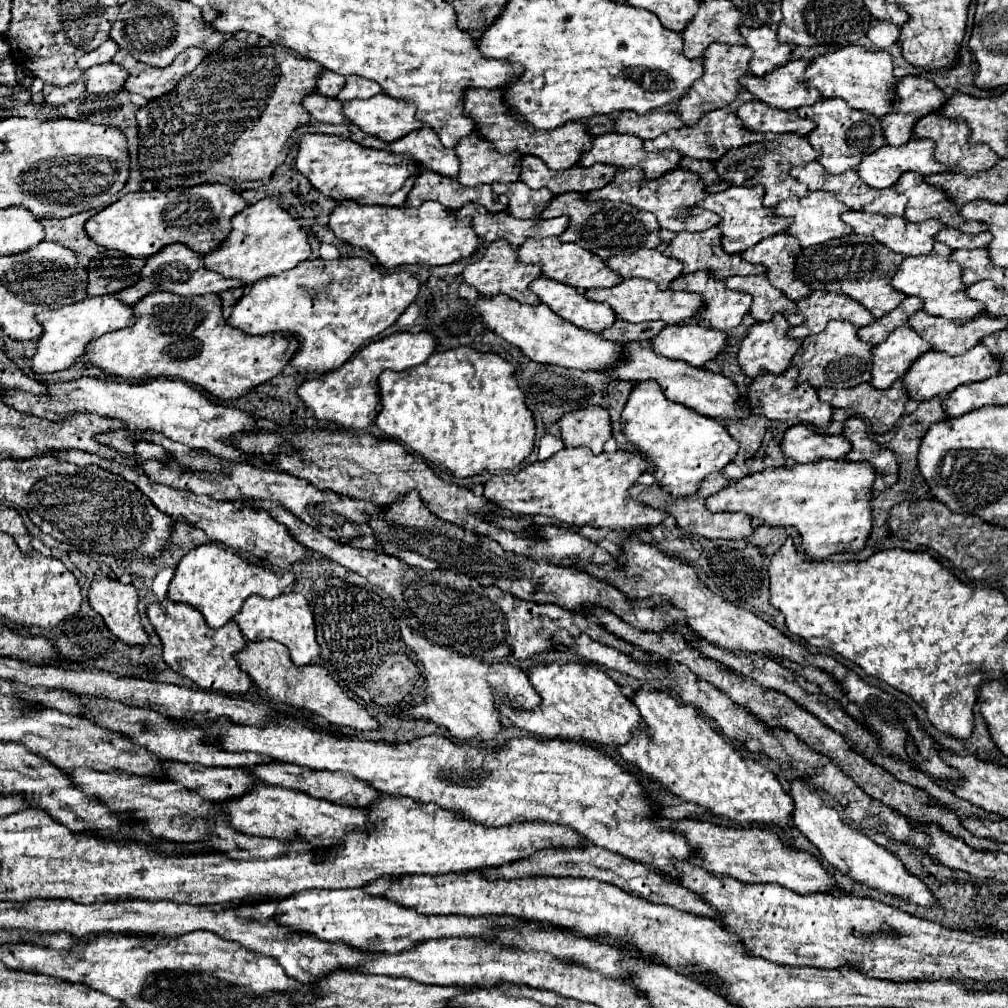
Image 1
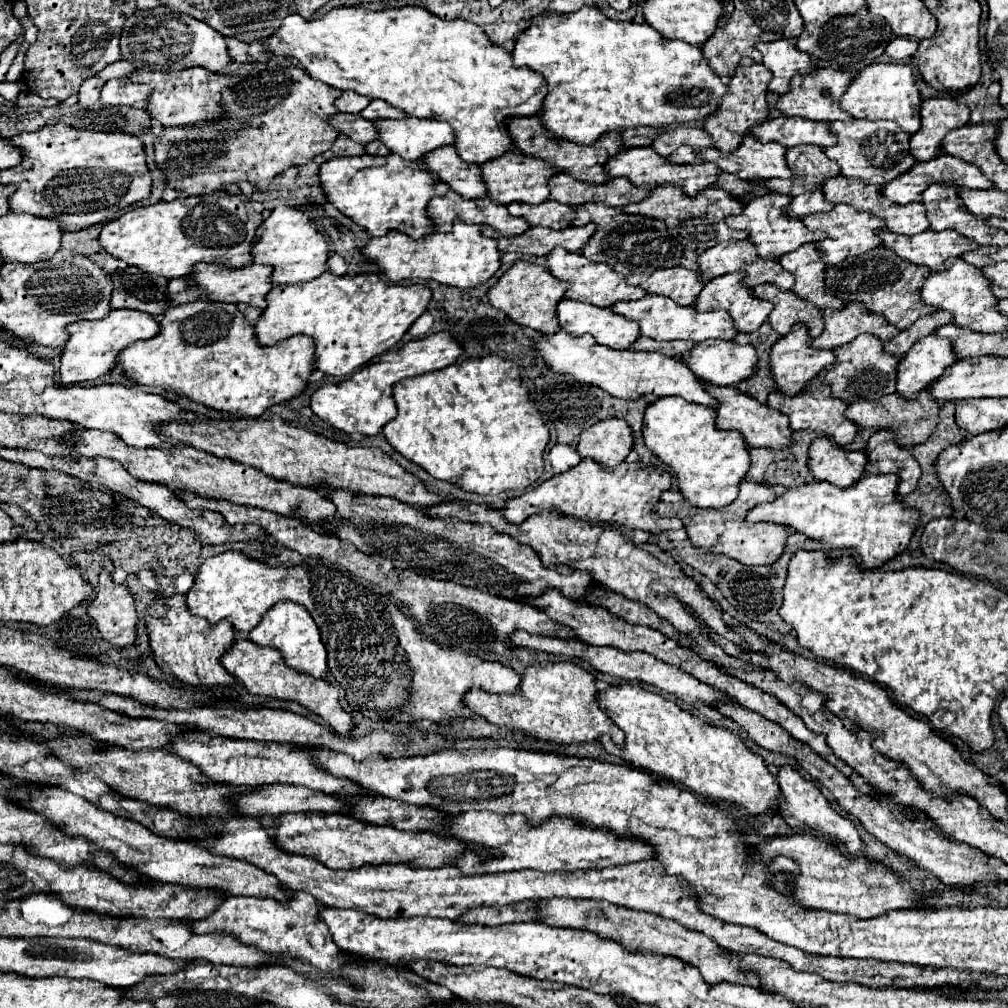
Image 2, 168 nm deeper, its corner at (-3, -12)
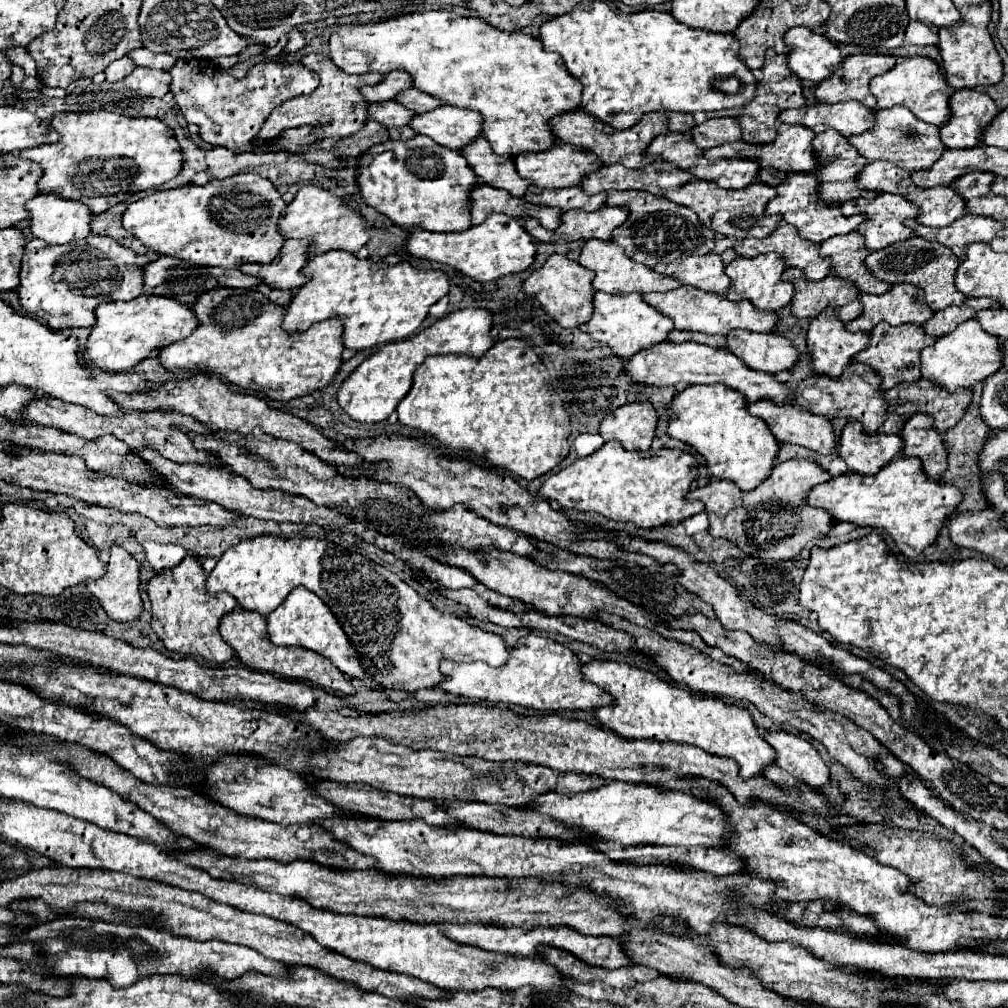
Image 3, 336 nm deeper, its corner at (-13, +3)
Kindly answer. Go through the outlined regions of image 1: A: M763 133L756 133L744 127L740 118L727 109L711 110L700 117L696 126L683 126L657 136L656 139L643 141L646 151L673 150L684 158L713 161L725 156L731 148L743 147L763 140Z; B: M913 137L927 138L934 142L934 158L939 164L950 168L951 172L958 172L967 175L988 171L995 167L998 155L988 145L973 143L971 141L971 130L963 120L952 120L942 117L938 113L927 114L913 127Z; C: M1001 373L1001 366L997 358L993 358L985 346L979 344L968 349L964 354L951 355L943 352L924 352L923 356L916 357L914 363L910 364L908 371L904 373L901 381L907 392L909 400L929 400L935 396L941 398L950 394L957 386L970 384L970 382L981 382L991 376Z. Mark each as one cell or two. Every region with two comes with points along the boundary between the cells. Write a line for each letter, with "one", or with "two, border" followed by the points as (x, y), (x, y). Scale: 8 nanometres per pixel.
A: one
B: one
C: one

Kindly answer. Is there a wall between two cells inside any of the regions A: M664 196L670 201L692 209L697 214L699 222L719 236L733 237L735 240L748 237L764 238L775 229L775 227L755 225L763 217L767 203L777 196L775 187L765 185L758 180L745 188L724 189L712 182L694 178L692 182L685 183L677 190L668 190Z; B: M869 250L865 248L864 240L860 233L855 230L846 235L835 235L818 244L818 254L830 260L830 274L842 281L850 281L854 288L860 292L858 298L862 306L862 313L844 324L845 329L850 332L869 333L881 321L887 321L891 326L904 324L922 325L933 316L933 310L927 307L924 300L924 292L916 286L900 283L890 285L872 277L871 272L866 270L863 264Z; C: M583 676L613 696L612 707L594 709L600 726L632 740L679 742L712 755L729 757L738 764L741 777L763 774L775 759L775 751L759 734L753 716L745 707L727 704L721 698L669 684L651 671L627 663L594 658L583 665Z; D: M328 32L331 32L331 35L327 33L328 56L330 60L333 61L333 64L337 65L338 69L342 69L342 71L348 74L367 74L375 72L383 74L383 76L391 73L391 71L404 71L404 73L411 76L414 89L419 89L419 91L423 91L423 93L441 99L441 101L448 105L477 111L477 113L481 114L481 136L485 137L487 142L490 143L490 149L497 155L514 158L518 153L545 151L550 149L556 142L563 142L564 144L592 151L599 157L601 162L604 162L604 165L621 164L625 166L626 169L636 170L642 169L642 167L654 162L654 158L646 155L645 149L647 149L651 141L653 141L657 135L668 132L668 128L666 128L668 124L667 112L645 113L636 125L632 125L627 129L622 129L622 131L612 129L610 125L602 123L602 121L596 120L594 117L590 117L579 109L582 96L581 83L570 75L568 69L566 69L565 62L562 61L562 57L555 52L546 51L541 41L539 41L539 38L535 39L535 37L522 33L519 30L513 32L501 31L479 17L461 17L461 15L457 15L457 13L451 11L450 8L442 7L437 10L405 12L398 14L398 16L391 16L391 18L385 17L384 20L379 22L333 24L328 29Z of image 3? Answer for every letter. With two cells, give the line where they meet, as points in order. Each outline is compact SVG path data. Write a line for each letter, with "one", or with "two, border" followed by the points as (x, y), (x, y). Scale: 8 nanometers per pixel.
A: one
B: two, border (892, 287), (882, 293), (862, 292), (860, 294)
C: one
D: two, border (578, 108), (555, 114), (547, 122), (556, 141)

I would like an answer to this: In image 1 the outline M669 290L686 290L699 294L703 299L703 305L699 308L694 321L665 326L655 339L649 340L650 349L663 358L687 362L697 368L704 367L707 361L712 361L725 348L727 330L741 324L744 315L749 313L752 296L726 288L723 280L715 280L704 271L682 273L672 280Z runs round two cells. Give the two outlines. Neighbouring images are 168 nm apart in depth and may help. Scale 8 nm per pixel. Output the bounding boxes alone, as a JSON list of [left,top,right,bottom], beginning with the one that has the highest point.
[[669,271,752,332],[649,321,727,368]]

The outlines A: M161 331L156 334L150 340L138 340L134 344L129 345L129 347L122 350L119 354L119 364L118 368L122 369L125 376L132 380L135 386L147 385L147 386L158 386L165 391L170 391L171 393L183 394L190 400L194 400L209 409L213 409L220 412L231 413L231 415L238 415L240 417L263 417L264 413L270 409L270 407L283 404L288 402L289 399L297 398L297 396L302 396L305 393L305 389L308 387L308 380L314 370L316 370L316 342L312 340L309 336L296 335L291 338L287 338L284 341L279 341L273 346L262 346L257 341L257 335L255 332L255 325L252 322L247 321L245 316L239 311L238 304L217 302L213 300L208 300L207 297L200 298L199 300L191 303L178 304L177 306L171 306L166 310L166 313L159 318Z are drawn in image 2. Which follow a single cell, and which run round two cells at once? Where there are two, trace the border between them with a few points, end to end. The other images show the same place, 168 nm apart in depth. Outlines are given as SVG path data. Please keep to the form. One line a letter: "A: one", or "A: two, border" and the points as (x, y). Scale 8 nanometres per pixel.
A: one

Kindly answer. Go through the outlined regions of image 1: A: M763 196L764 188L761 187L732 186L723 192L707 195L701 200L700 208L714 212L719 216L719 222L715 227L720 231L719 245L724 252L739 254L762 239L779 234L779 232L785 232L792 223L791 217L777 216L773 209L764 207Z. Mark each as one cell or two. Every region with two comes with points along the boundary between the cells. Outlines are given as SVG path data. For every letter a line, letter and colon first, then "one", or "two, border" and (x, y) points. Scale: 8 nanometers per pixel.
A: one

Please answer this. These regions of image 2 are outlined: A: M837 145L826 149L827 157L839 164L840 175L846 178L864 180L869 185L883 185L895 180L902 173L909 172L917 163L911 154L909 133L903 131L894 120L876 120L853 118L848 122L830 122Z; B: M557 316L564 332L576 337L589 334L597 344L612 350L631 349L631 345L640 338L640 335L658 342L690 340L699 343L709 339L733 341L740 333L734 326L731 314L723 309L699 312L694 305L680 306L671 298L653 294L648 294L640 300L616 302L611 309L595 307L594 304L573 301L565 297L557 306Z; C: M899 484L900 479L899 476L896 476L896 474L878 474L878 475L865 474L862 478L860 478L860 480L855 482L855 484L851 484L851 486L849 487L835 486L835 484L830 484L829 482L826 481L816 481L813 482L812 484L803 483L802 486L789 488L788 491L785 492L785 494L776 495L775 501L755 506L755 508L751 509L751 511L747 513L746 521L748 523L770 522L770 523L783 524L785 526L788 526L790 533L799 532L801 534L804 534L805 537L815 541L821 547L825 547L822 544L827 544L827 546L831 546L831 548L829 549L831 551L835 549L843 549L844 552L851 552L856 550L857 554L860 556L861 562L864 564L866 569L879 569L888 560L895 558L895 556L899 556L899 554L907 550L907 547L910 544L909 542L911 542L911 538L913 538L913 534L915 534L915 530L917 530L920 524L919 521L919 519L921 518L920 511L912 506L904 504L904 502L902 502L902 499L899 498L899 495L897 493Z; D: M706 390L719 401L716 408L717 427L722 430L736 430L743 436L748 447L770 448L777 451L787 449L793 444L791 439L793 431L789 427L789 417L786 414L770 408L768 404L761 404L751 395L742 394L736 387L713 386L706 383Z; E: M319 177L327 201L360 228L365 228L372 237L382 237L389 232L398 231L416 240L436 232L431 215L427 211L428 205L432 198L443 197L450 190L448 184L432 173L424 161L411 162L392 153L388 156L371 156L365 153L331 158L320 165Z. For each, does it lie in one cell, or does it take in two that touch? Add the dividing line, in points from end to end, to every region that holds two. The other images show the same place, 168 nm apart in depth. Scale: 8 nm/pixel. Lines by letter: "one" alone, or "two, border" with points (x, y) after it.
A: one
B: two, border (610, 310), (632, 319), (637, 324), (640, 334)
C: one
D: one
E: one

